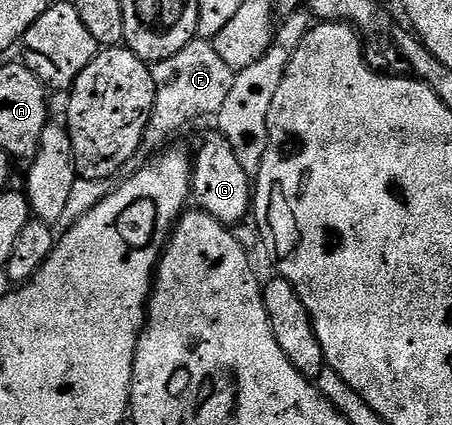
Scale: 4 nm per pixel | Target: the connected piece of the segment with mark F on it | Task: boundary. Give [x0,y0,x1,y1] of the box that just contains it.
[123,37,235,175]

